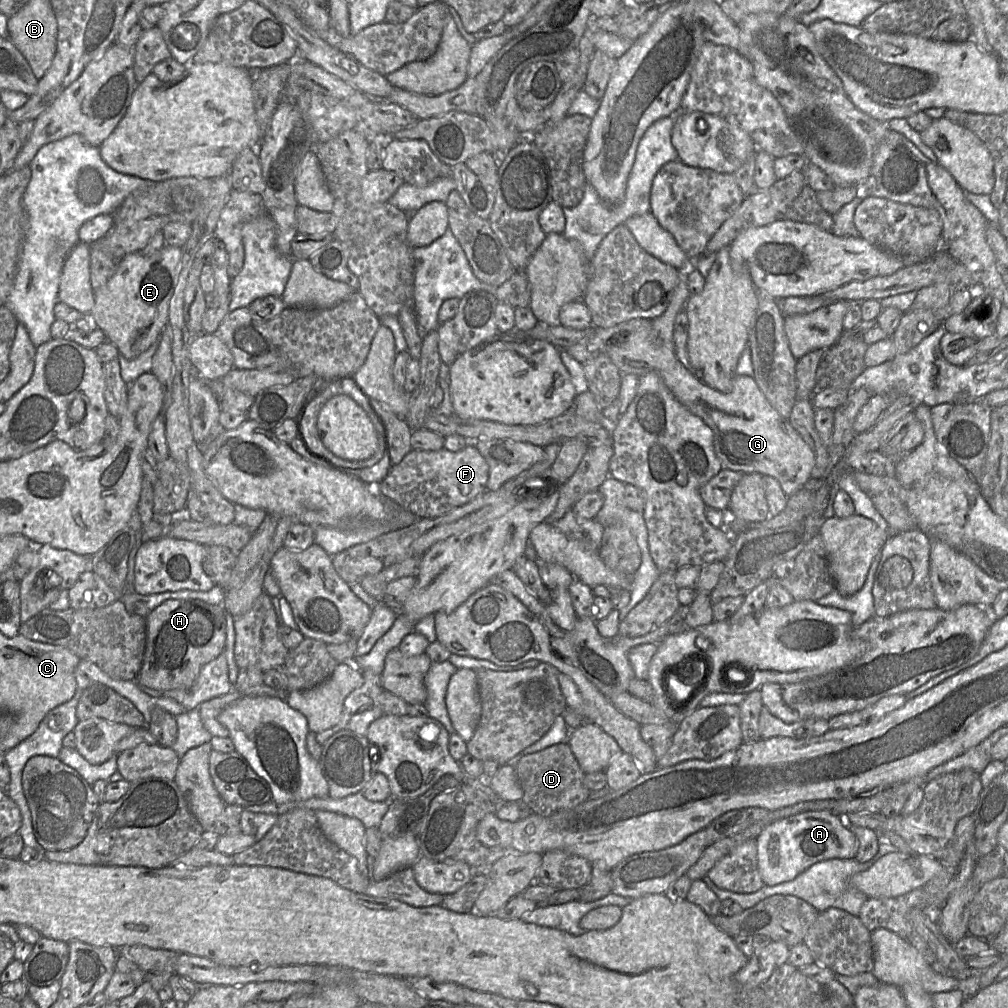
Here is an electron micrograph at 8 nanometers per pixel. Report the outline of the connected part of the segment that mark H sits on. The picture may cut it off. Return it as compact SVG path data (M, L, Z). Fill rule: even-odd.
M168 600L151 610L145 617L146 647L136 683L161 692L191 688L201 668L217 658L225 649L225 614L222 604L212 605L201 600Z

